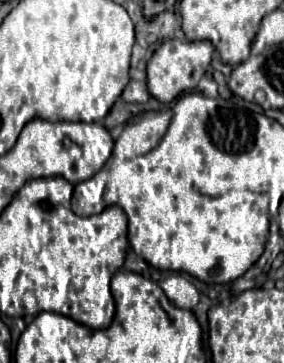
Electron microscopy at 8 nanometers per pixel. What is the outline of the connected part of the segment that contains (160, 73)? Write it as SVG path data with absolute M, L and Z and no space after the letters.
M167 40L163 42L147 62L147 88L159 102L173 102L183 90L193 90L203 74L209 70L211 56L215 48L211 42L187 42L187 40Z

